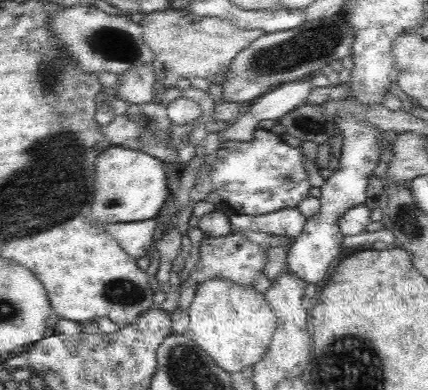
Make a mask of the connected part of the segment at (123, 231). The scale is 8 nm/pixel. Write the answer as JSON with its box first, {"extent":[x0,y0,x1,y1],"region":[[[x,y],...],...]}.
{"extent":[105,218,157,260],"region":[[[157,218],[129,223],[107,223],[105,229],[118,242],[125,254],[138,260],[150,255],[154,249]]]}

